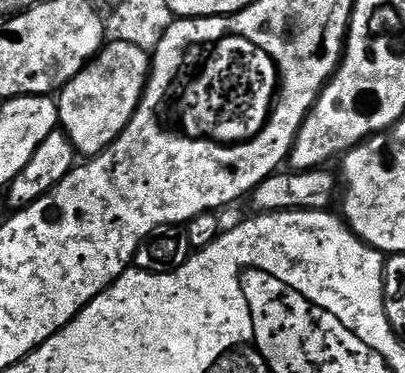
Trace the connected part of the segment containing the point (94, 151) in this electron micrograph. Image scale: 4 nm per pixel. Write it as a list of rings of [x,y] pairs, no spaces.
[[[111,40],[57,93],[61,131],[66,133],[79,157],[99,156],[126,129],[142,101],[142,91],[150,77],[151,59],[151,53],[140,46]]]

